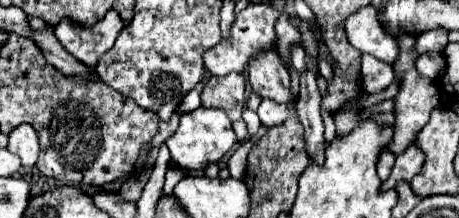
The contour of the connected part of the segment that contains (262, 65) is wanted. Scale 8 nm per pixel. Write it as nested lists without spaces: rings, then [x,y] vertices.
[[[262,52],[248,66],[248,78],[256,94],[262,98],[272,98],[278,104],[288,104],[290,94],[290,74],[280,62],[278,52]]]

